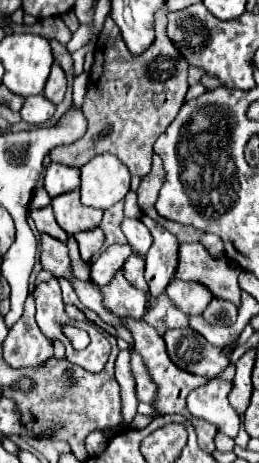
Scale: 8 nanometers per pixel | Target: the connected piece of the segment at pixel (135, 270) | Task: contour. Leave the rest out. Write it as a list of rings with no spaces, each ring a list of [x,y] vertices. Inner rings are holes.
[[[130,254],[128,260],[124,262],[122,266],[122,272],[124,272],[124,278],[138,290],[142,292],[148,292],[148,284],[144,280],[144,258],[142,256],[136,256],[136,254]]]

